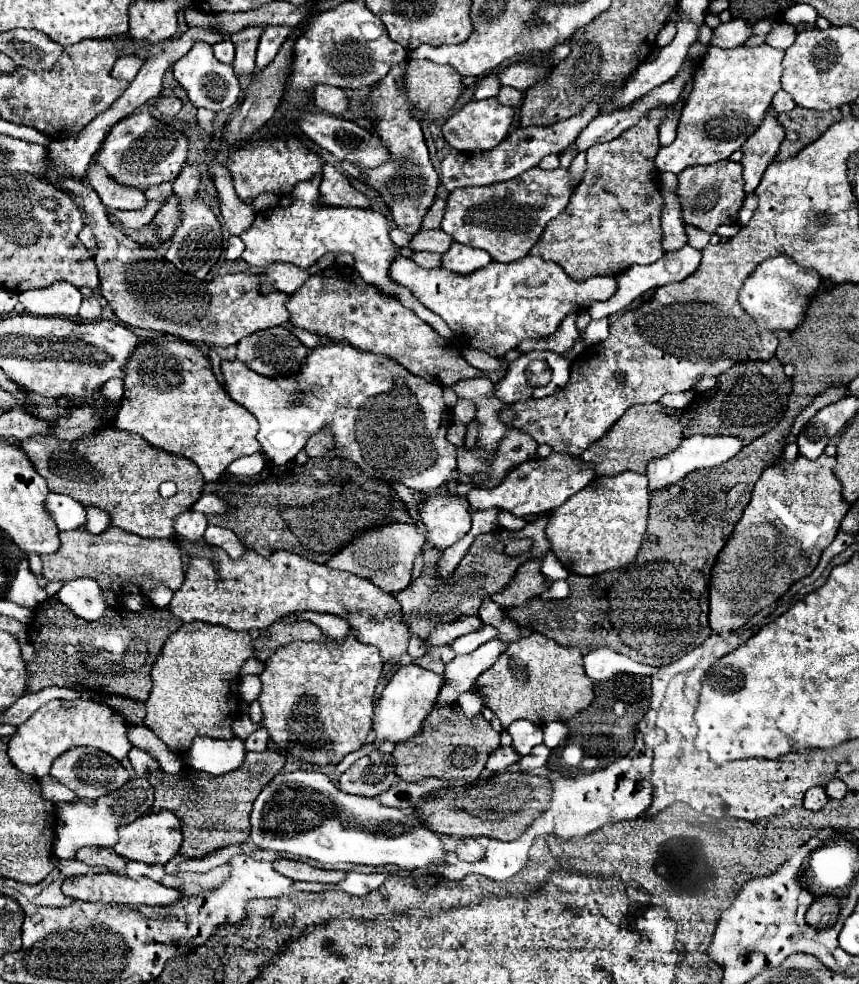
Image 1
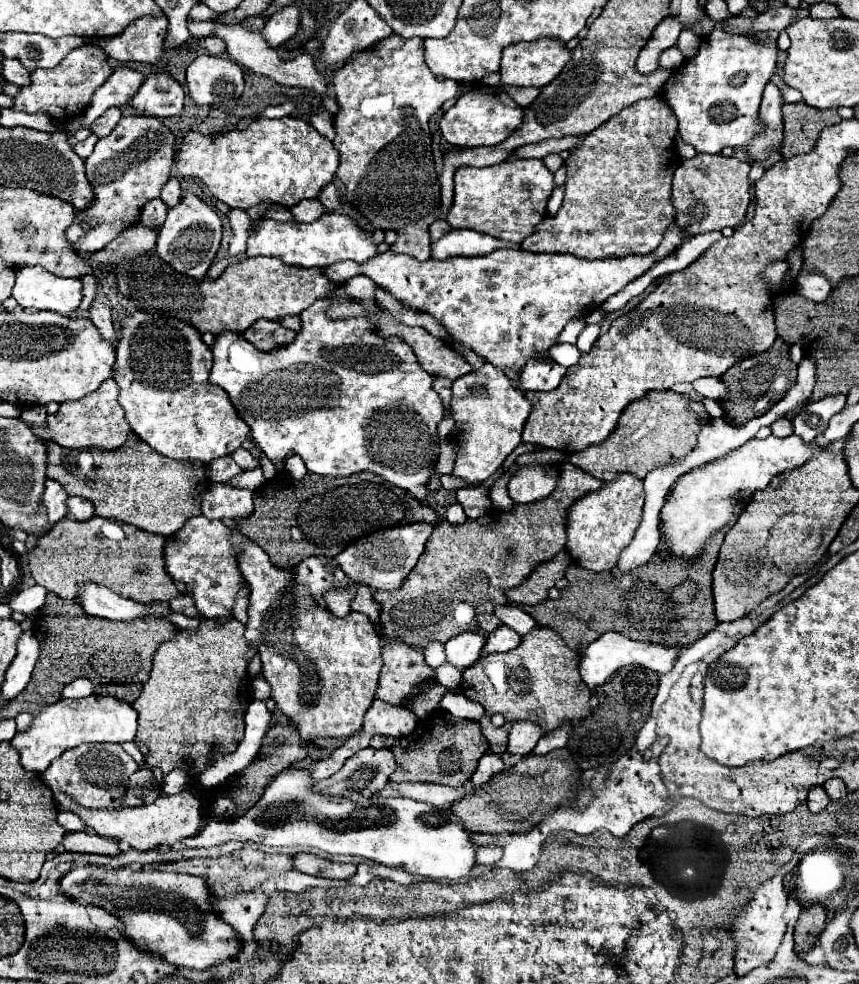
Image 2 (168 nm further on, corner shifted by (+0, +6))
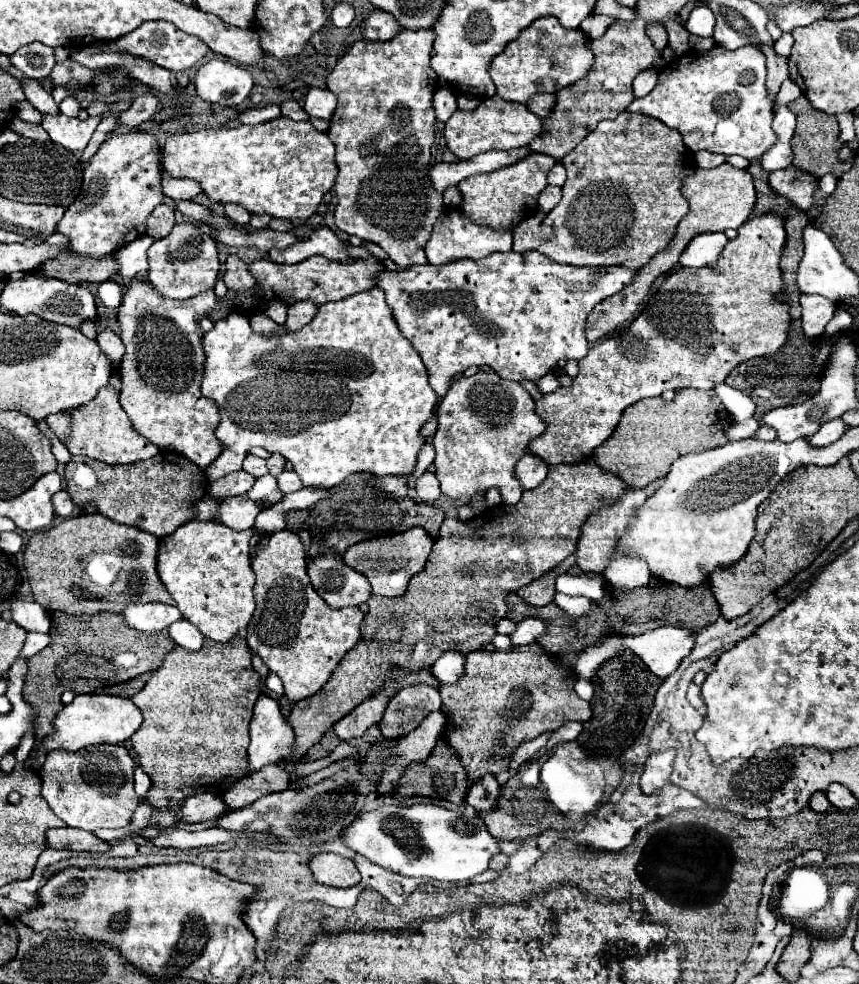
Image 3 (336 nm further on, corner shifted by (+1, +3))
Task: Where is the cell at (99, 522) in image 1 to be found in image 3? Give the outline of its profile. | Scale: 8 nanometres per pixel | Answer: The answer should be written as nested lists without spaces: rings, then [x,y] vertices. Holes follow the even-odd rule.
[[[59,491],[53,495],[53,507],[59,517],[73,517],[75,515],[75,503],[71,501],[67,491]]]

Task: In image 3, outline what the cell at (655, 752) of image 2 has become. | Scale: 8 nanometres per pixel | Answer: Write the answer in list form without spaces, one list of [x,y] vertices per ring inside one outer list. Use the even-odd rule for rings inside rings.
[[[665,749],[665,751],[649,755],[649,759],[645,761],[645,771],[641,775],[641,789],[645,793],[653,793],[661,785],[669,783],[669,773],[671,773],[673,759],[675,759],[673,749]]]

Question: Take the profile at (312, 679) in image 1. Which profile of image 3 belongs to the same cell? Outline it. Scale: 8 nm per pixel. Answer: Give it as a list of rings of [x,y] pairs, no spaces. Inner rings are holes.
[[[279,531],[273,533],[267,547],[259,547],[257,555],[251,563],[255,573],[255,615],[247,625],[247,645],[249,649],[263,659],[271,673],[279,675],[285,687],[287,701],[295,703],[315,695],[331,677],[339,661],[347,651],[351,651],[361,641],[361,621],[363,613],[359,607],[345,607],[345,609],[331,609],[313,589],[307,577],[307,563],[305,563],[305,547],[297,533]]]

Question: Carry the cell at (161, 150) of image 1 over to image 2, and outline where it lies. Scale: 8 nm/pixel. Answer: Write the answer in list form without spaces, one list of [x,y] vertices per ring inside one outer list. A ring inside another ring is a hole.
[[[126,116],[118,122],[118,126],[106,136],[100,138],[94,146],[94,152],[84,160],[86,164],[86,176],[94,188],[94,202],[90,202],[90,206],[82,212],[78,212],[78,216],[82,214],[82,224],[86,228],[94,228],[98,224],[106,224],[106,222],[136,222],[140,218],[142,206],[148,200],[160,198],[160,190],[162,186],[170,180],[170,168],[174,162],[174,154],[176,154],[176,138],[174,134],[158,120],[152,116]]]

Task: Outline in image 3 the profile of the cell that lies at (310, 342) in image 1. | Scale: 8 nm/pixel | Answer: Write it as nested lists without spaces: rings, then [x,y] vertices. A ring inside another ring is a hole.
[[[273,303],[265,309],[265,313],[279,325],[283,325],[287,321],[287,305],[281,305],[281,303]]]

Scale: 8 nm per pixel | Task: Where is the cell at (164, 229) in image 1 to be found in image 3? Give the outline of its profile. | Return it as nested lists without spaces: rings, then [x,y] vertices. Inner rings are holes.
[[[61,253],[61,257],[45,261],[37,269],[37,273],[67,283],[83,283],[83,281],[103,283],[117,275],[117,267],[119,263],[115,255],[93,259],[93,257],[79,257],[73,253]]]

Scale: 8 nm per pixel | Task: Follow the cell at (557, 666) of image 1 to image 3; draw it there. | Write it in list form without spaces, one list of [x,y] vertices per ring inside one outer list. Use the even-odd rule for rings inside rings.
[[[539,643],[507,651],[479,649],[469,653],[461,679],[441,685],[439,689],[449,725],[445,739],[459,753],[469,781],[507,769],[509,753],[513,753],[521,741],[555,731],[567,721],[589,721],[591,705],[577,697],[573,689],[575,683],[575,671],[547,653]]]

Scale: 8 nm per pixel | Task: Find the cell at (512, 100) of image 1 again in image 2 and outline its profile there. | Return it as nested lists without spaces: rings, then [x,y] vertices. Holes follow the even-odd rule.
[[[504,88],[522,108],[528,108],[540,94],[538,88]]]

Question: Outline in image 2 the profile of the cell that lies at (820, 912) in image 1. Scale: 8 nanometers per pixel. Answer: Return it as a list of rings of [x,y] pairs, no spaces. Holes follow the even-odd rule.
[[[812,904],[802,910],[802,914],[794,926],[794,942],[796,942],[798,954],[806,954],[818,942],[818,936],[824,930],[824,924],[826,924],[824,906]]]

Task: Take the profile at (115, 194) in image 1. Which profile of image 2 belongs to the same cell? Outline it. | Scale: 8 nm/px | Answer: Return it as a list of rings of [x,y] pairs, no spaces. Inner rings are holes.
[[[150,200],[144,206],[139,221],[142,226],[150,226],[152,230],[158,230],[166,220],[166,214],[168,214],[168,206],[162,200]]]

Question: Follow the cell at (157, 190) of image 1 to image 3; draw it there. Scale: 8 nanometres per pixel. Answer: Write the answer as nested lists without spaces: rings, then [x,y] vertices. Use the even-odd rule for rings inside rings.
[[[175,201],[175,207],[183,217],[189,217],[189,219],[195,219],[195,221],[209,221],[211,219],[209,209],[195,203],[195,201]]]

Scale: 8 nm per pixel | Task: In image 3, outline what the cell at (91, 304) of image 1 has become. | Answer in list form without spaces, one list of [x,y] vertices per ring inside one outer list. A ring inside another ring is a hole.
[[[105,327],[105,329],[99,331],[99,335],[97,335],[97,343],[99,343],[101,351],[103,351],[113,363],[119,363],[119,361],[121,361],[125,349],[123,349],[123,343],[121,343],[121,339],[119,339],[119,335],[117,335],[115,331],[111,331],[109,327]]]

